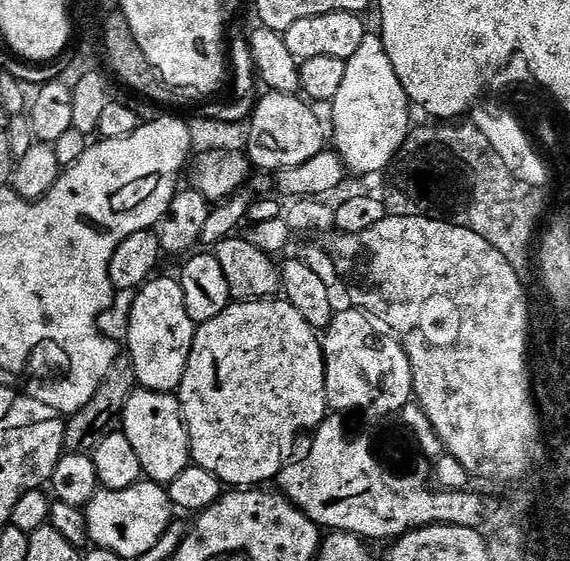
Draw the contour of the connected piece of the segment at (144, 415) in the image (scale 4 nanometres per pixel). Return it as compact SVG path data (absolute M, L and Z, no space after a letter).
M131 391L122 411L121 431L126 433L136 458L140 458L143 477L155 484L169 486L180 470L191 467L190 435L182 419L182 403L173 392Z

